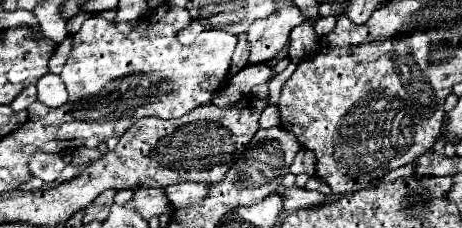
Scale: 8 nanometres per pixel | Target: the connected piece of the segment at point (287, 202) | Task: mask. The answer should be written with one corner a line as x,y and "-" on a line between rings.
279,187
275,191
281,199
283,199
283,209
285,211
297,211
303,207
313,207
317,203
321,203
325,197
319,191
307,191
307,189
299,189
299,187

